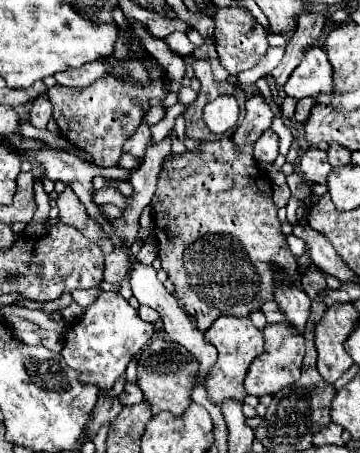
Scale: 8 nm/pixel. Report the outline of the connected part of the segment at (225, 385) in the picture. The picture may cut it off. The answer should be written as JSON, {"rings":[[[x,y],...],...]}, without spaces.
{"rings":[[[219,316],[213,326],[205,332],[205,340],[209,344],[213,344],[219,352],[217,362],[213,364],[213,368],[209,368],[207,378],[203,380],[203,384],[207,386],[207,396],[213,404],[221,406],[223,400],[231,398],[237,402],[243,402],[247,392],[243,388],[243,378],[247,374],[249,364],[263,352],[263,332],[257,330],[251,320],[245,318],[237,318],[237,316]]]}

